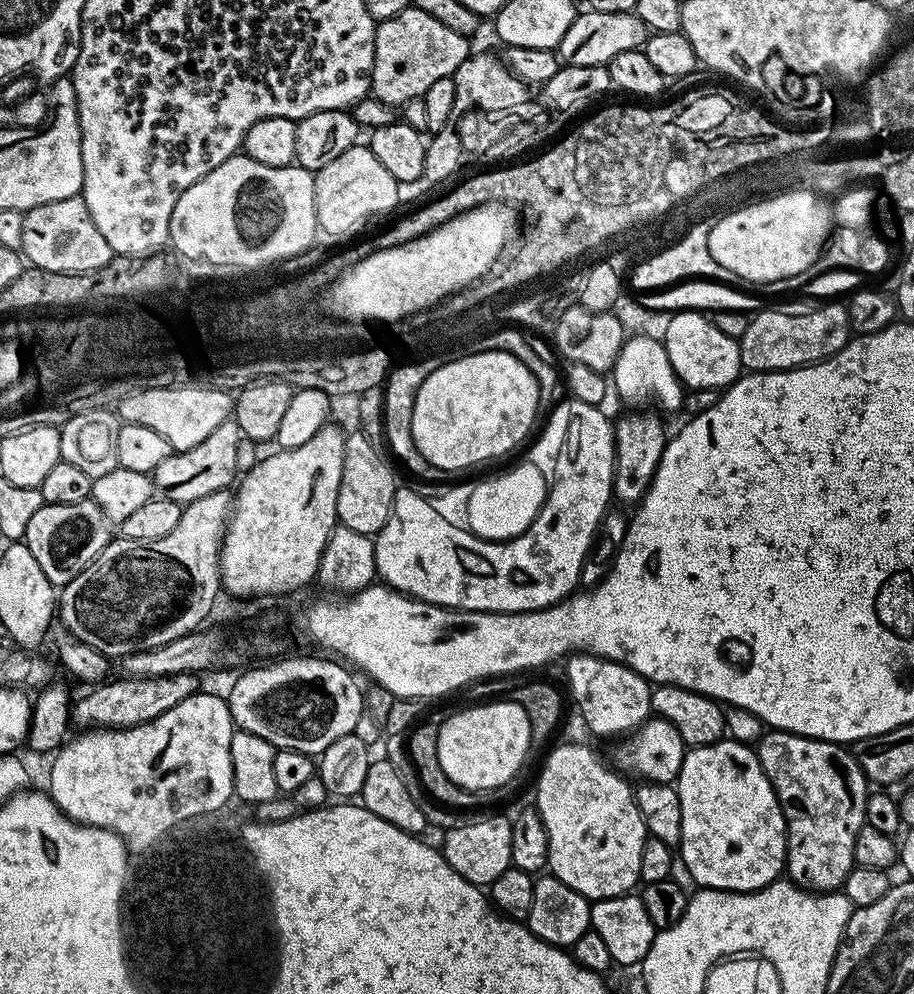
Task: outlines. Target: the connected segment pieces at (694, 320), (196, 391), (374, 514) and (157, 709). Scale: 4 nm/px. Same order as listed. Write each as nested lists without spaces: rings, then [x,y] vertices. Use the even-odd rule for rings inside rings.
[[[680,310],[669,315],[666,334],[663,338],[666,354],[669,355],[670,366],[678,379],[684,386],[692,388],[716,388],[723,390],[740,379],[742,375],[742,365],[740,363],[740,346],[737,340],[722,334],[718,326],[712,324],[711,319],[700,310]]]
[[[155,388],[142,390],[142,394],[134,394],[126,398],[118,406],[118,415],[125,424],[150,426],[150,430],[158,430],[166,442],[170,442],[173,452],[185,452],[198,442],[206,442],[218,426],[222,426],[234,412],[234,400],[229,393],[209,388]]]
[[[352,430],[344,438],[344,461],[342,462],[342,482],[338,486],[338,502],[336,503],[336,518],[339,523],[350,530],[358,530],[358,534],[375,537],[386,526],[388,516],[392,512],[392,499],[396,497],[398,481],[392,473],[392,468],[383,460],[381,449],[370,446],[366,438],[358,430]]]
[[[187,673],[165,677],[125,677],[114,682],[104,682],[71,705],[71,721],[81,729],[89,728],[131,728],[142,725],[174,708],[178,702],[185,701],[199,691],[199,677]]]

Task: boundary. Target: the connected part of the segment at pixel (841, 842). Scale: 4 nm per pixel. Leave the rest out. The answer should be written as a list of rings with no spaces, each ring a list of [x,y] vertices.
[[[779,730],[765,731],[754,751],[784,811],[784,821],[788,827],[787,875],[799,887],[817,894],[843,889],[844,880],[856,862],[854,842],[858,838],[858,830],[866,823],[864,811],[870,795],[870,781],[855,755],[847,747],[833,744],[831,740],[815,740]]]

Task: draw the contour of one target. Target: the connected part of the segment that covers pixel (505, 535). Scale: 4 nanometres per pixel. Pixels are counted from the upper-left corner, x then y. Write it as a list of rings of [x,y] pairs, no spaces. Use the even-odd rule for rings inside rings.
[[[527,462],[521,463],[521,468],[512,468],[509,472],[504,472],[501,476],[492,476],[489,480],[474,482],[464,482],[464,502],[460,506],[460,516],[462,516],[462,530],[460,532],[465,537],[492,538],[500,536],[503,540],[513,540],[534,524],[535,516],[542,512],[542,498],[544,498],[544,480],[550,474],[542,474],[542,468],[530,466]]]

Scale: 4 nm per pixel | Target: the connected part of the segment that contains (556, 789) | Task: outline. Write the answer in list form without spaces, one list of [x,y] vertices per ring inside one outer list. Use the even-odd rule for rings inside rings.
[[[560,744],[549,754],[540,772],[540,781],[536,784],[534,807],[546,826],[551,875],[566,882],[566,886],[578,890],[578,894],[585,896],[589,902],[623,896],[635,889],[632,887],[640,880],[642,846],[649,839],[640,807],[636,804],[633,785],[628,785],[623,780],[625,777],[619,771],[616,772],[611,772],[604,765],[603,758],[594,749],[584,744]]]

